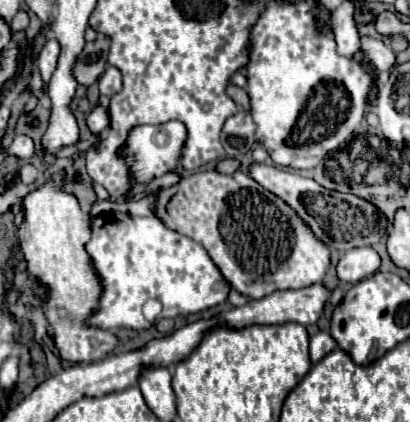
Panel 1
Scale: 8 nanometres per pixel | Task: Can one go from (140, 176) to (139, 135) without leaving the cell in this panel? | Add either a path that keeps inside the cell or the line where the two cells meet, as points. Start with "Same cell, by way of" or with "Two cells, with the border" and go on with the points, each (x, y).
Same cell, by way of (146, 156)

